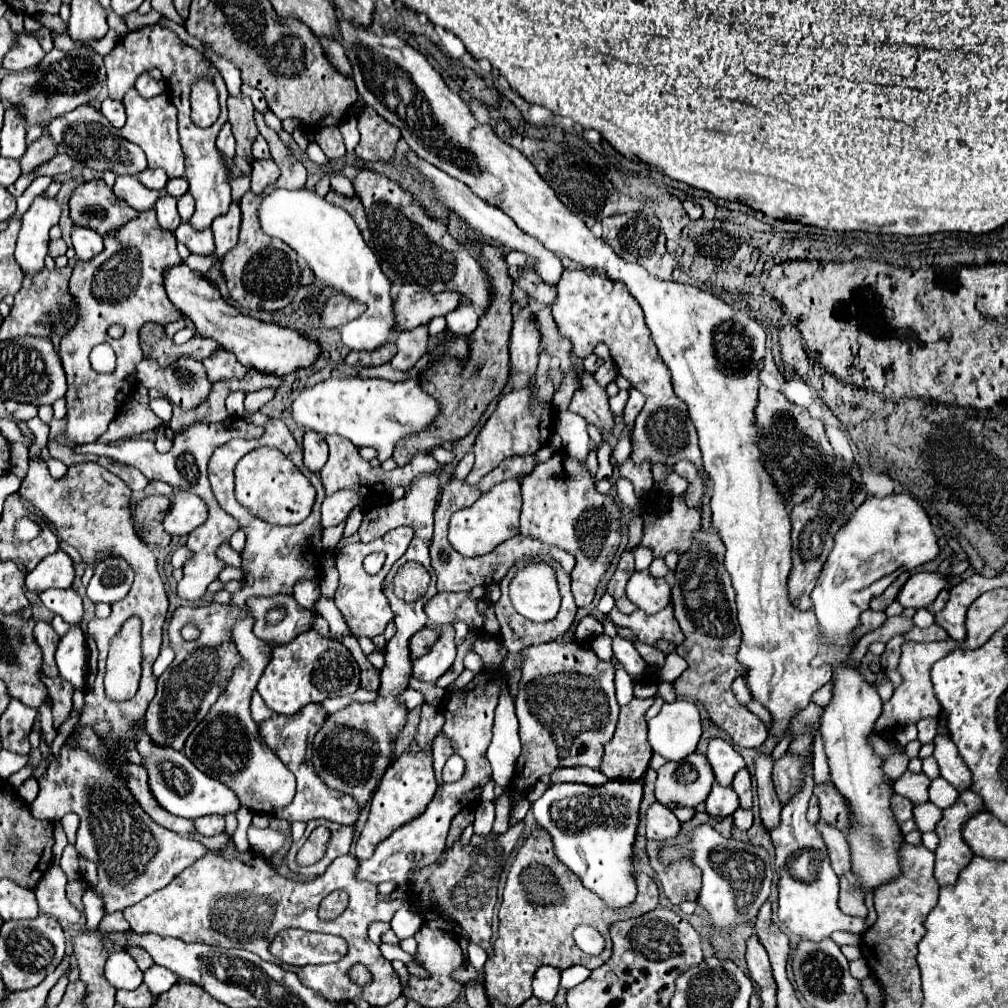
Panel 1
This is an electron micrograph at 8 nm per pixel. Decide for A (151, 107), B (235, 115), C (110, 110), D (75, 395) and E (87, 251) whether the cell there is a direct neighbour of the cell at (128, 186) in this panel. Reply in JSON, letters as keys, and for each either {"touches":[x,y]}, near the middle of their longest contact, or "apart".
{"A":"apart","B":"apart","C":"apart","D":{"touches":[145,210]},"E":"apart"}

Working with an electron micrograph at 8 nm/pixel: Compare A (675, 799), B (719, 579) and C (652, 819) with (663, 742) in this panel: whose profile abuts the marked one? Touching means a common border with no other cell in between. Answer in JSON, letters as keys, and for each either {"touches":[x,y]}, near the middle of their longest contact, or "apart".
{"A":{"touches":[681,758]},"B":{"touches":[690,699]},"C":"apart"}

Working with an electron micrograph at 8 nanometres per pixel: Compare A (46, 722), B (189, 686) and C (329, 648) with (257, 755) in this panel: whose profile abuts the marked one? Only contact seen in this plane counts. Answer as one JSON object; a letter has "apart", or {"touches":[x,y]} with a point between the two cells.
{"A":"apart","B":{"touches":[233,670]},"C":{"touches":[264,668]}}

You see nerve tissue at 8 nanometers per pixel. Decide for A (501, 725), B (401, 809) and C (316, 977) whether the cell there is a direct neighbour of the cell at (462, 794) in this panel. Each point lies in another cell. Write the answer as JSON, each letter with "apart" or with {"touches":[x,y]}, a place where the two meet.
{"A":{"touches":[491,733]},"B":{"touches":[400,827]},"C":{"touches":[362,880]}}

